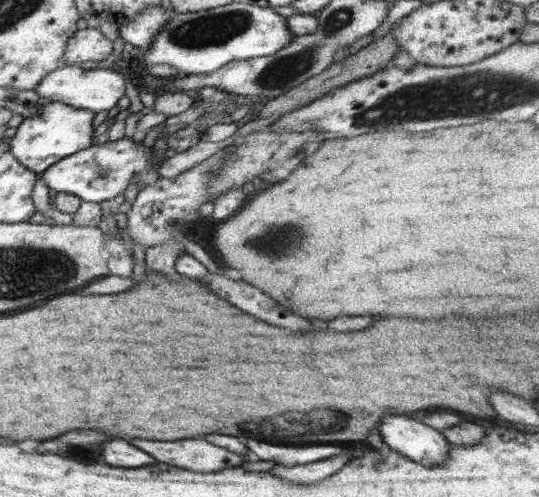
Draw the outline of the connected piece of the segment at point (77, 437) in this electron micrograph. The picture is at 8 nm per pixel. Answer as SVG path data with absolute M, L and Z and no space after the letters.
M70 431L52 441L42 441L40 453L58 453L80 463L94 463L94 459L102 453L102 443L110 439L112 437L100 431Z

